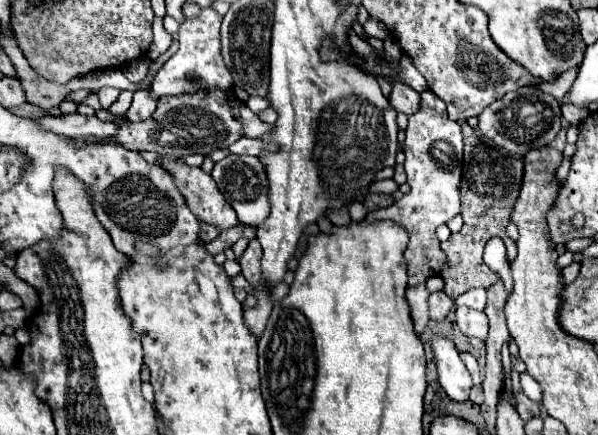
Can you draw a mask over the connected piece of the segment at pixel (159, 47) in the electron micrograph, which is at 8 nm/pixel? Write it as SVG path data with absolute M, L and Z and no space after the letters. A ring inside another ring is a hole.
M154 17L152 30L153 40L147 52L147 56L151 60L155 60L169 49L173 42L173 37L164 29L163 18L161 17Z

